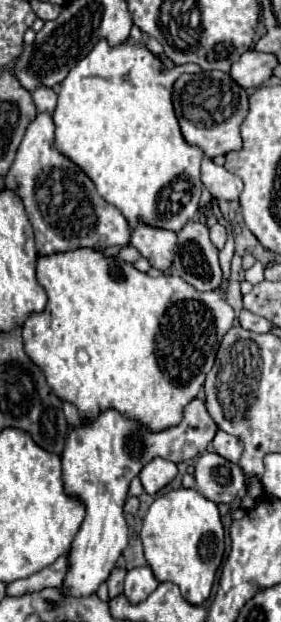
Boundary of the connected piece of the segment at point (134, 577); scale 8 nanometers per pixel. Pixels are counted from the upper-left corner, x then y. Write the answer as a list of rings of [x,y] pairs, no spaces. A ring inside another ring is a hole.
[[[135,567],[131,571],[127,571],[125,577],[125,595],[131,603],[139,603],[141,599],[147,599],[155,589],[157,589],[159,581],[153,575],[151,567]]]

